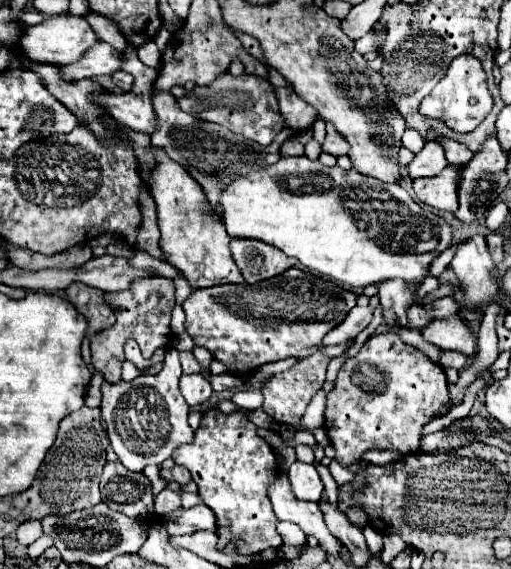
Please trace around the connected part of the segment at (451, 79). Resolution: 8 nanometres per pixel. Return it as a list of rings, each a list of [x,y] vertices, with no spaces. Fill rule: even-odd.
[[[460,55],[458,59],[454,59],[450,63],[446,75],[432,89],[432,93],[428,97],[424,97],[420,107],[422,107],[420,109],[422,115],[438,117],[438,119],[446,121],[446,125],[454,131],[462,131],[462,133],[474,131],[494,107],[494,99],[488,91],[486,71],[482,71],[482,63],[478,63],[478,59],[474,59],[470,55]]]

